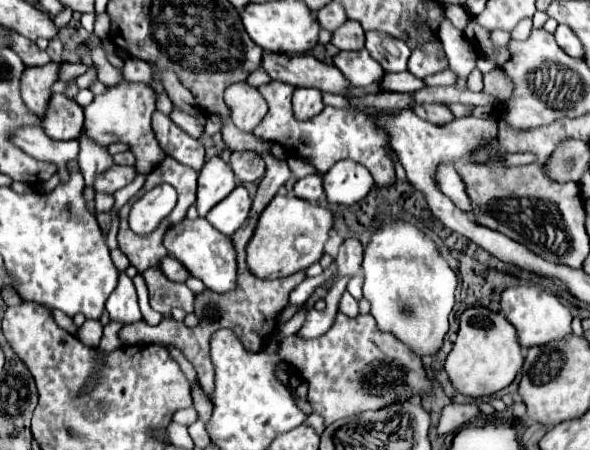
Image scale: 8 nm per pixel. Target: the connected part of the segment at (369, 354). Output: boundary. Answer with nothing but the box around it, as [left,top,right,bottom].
[280,313,430,425]

